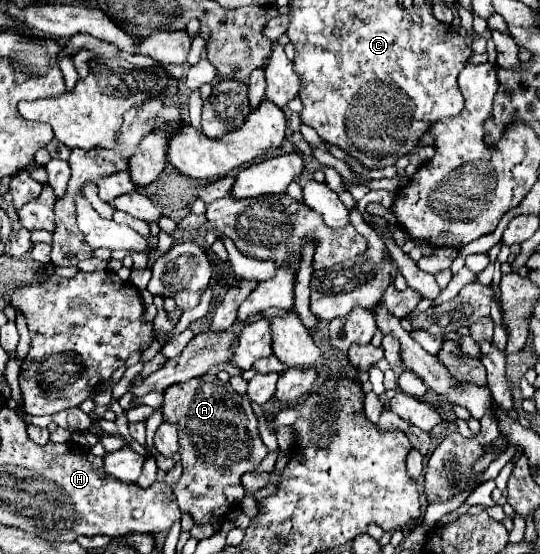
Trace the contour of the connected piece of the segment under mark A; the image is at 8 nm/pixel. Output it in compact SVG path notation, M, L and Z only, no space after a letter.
M205 374L165 388L163 420L179 426L183 474L173 484L173 494L181 512L189 514L197 526L213 522L215 510L229 514L231 504L225 488L239 484L241 476L255 470L269 452L259 438L251 402L237 394L229 382Z

